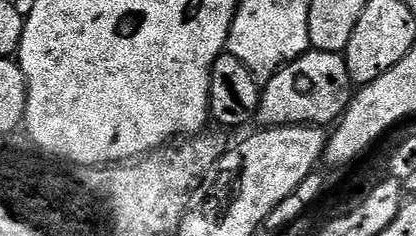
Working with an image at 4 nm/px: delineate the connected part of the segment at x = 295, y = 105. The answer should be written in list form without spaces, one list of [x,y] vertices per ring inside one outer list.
[[[308,51],[303,55],[307,58],[307,65],[303,65],[303,69],[291,69],[286,65],[271,76],[275,85],[269,85],[271,97],[267,97],[267,109],[262,109],[263,116],[259,119],[264,126],[295,125],[295,113],[299,113],[299,109],[307,109],[307,97],[303,97],[303,81],[307,81],[307,77],[311,77],[311,125],[334,126],[347,110],[353,96],[353,86],[346,56],[343,53],[318,51]]]

